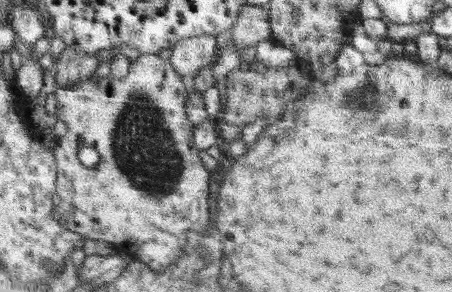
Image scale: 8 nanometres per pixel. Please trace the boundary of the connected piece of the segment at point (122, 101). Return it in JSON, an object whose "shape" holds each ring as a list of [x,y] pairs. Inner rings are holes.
{"shape":[[[141,54],[136,60],[131,61],[129,73],[123,78],[116,78],[109,74],[107,77],[94,75],[87,78],[72,88],[58,88],[54,94],[57,100],[55,116],[58,121],[67,124],[67,131],[61,139],[57,140],[55,156],[58,157],[58,194],[60,199],[69,201],[75,208],[73,217],[65,224],[67,229],[81,234],[86,239],[101,240],[115,245],[123,245],[130,257],[150,265],[155,272],[163,272],[167,266],[175,264],[183,256],[187,246],[187,235],[208,234],[207,223],[209,223],[209,205],[207,205],[207,195],[209,195],[209,171],[203,167],[199,159],[200,149],[193,145],[193,124],[189,115],[185,115],[185,105],[187,105],[187,91],[183,85],[183,79],[170,60],[159,58],[158,54]],[[82,147],[95,147],[99,152],[100,160],[93,168],[85,167],[79,161],[77,153]]]}

